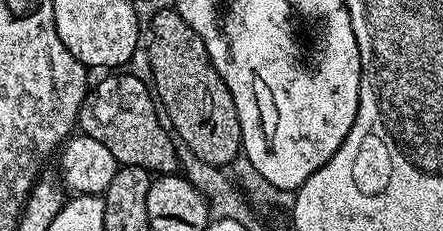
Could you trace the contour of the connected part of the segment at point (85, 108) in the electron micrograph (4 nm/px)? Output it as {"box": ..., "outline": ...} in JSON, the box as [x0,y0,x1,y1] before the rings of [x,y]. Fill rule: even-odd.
{"box":[78,73,176,175],"outline":[[[122,73],[104,76],[107,78],[96,85],[94,82],[79,108],[78,128],[86,136],[97,139],[97,143],[105,143],[120,166],[141,167],[152,175],[170,174],[171,164],[175,161],[176,142],[166,128],[163,130],[159,126],[161,113],[157,108],[156,98],[146,80],[143,82],[131,73]]]}

